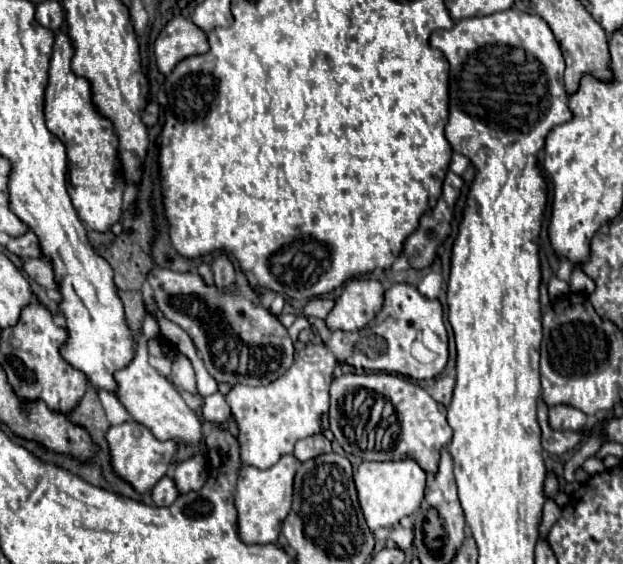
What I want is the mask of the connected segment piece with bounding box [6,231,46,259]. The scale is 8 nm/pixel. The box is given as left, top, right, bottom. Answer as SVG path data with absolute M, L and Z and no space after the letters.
M28 231L22 237L14 237L6 249L10 253L16 253L18 257L26 259L26 257L38 257L38 259L46 259L42 257L42 249L38 249L38 237L34 237L34 231Z

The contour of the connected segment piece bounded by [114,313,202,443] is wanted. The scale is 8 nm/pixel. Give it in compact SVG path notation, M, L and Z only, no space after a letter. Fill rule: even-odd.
M148 313L146 319L144 319L142 337L140 337L140 341L136 345L134 361L130 361L130 365L126 365L126 369L120 369L118 373L114 373L114 381L118 385L116 397L126 407L126 411L130 413L130 417L134 421L142 423L144 427L148 427L154 433L156 439L160 439L160 441L166 441L166 439L182 439L186 443L198 443L202 439L202 425L200 425L198 417L184 403L184 399L178 393L178 389L174 389L174 385L168 379L160 377L158 371L148 365L148 341L156 333L158 333L158 323Z

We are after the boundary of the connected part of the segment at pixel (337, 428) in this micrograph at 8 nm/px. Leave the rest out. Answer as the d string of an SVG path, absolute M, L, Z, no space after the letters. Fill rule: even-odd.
M344 373L334 379L330 389L328 421L334 439L346 453L368 461L398 461L412 457L426 473L436 473L440 449L452 439L452 429L446 421L446 407L438 405L420 385L392 373ZM356 387L366 391L374 389L376 393L368 391L368 397L360 403L352 397L352 389Z

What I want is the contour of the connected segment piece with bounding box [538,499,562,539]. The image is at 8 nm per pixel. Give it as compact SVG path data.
M548 499L544 503L544 509L542 509L542 519L540 519L540 529L538 529L538 535L544 539L550 531L550 527L554 525L554 521L558 521L558 517L562 515L562 509L552 501Z

